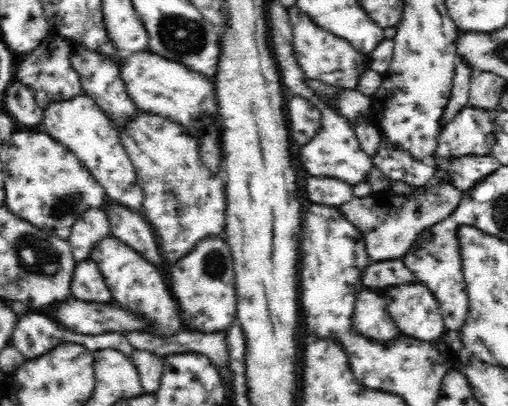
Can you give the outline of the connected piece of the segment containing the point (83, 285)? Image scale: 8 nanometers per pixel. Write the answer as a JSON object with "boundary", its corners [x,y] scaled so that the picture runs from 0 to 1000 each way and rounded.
{"boundary":[[[181,638],[150,648],[140,690],[140,729],[191,746],[215,746],[222,736],[203,672]]]}

